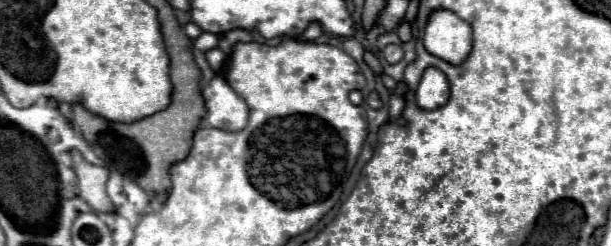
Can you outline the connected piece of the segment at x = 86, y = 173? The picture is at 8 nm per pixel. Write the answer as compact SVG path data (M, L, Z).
M72 149L74 159L74 171L78 177L78 195L94 209L94 211L114 211L112 201L106 193L106 181L108 181L108 169L88 163L80 151Z

